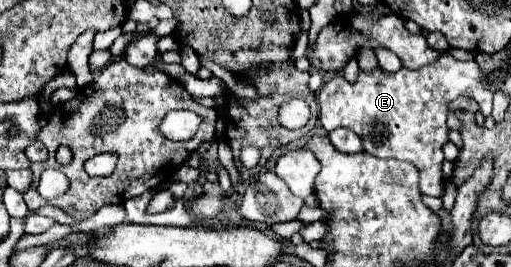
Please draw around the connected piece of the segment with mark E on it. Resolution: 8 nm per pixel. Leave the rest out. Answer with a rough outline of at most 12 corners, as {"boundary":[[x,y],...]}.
{"boundary":[[450,54],[420,70],[360,70],[318,90],[326,132],[354,130],[442,196],[450,102],[492,92]]}

